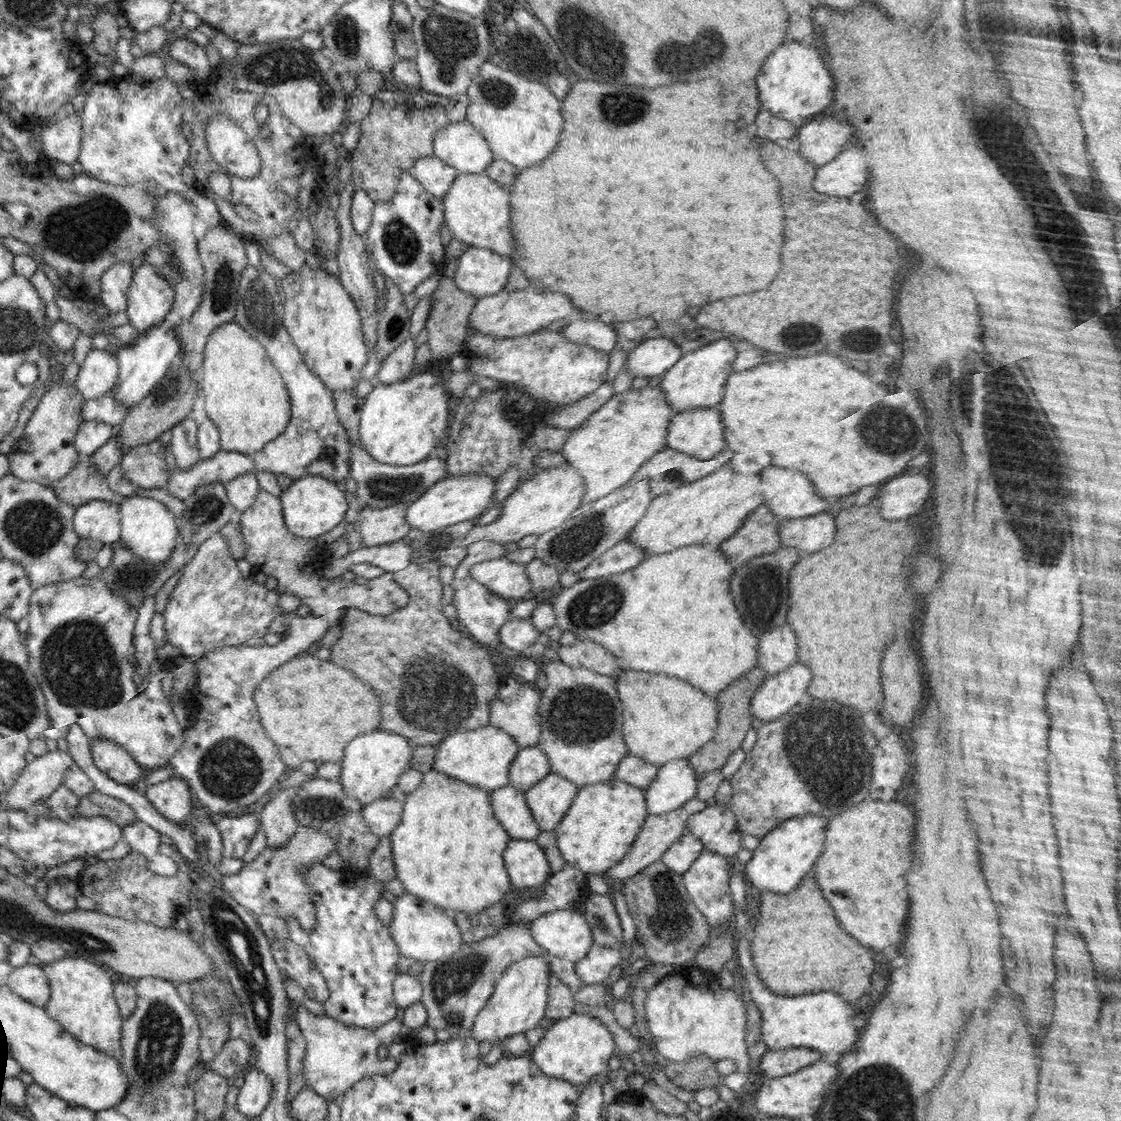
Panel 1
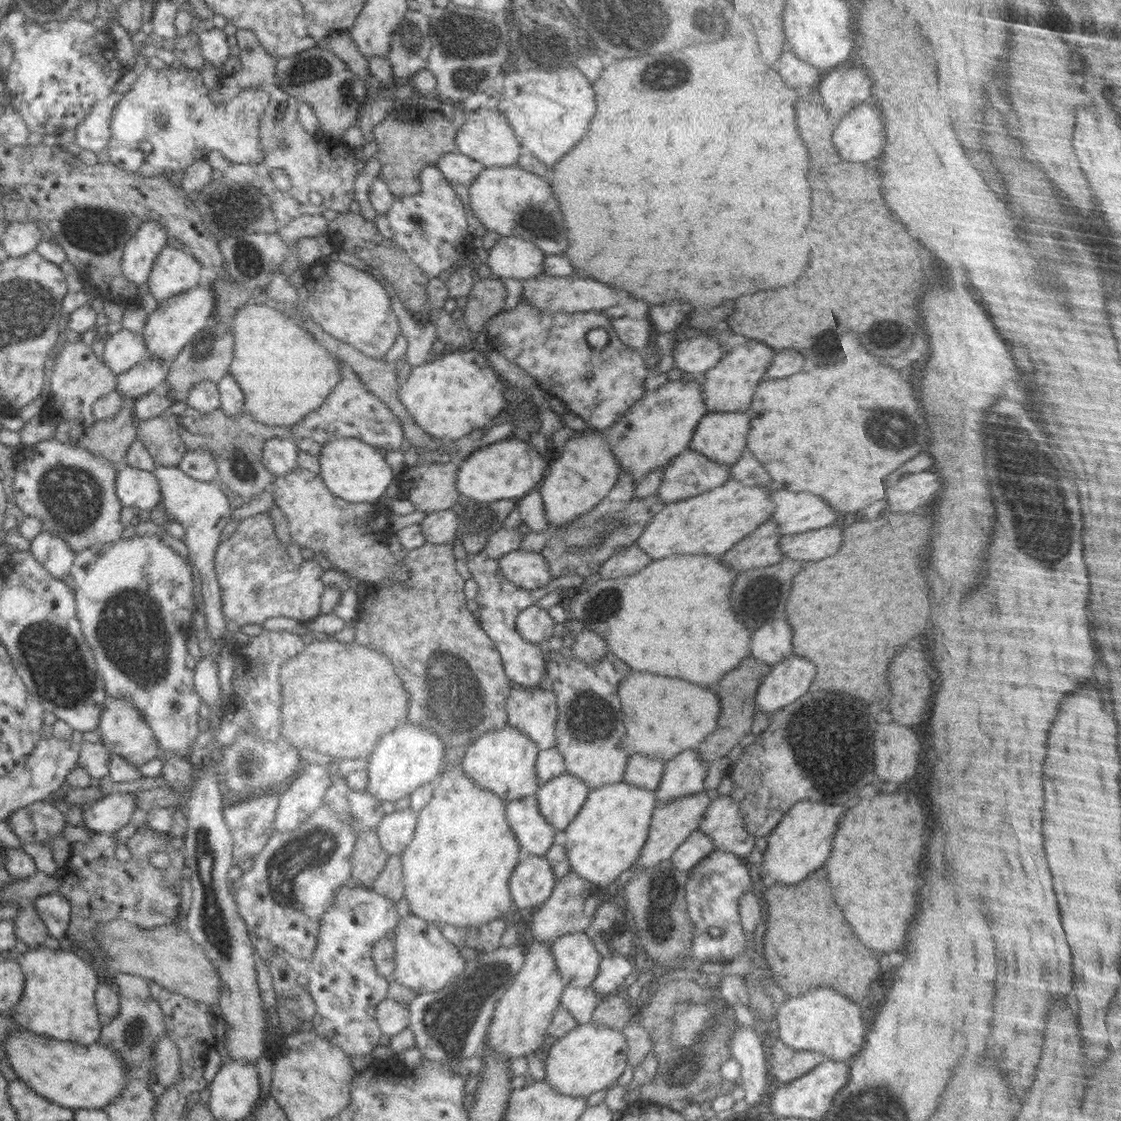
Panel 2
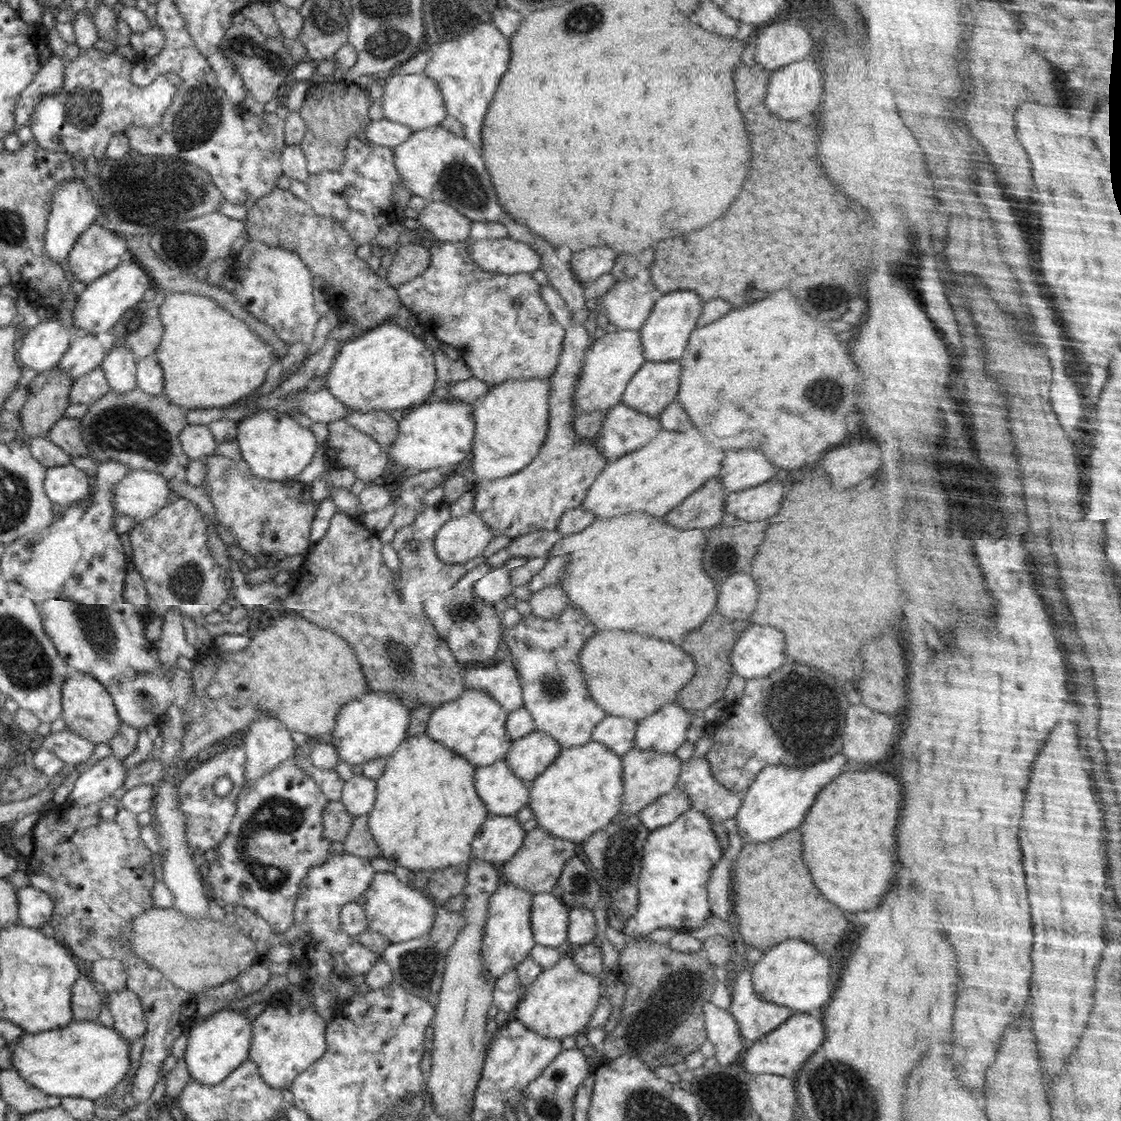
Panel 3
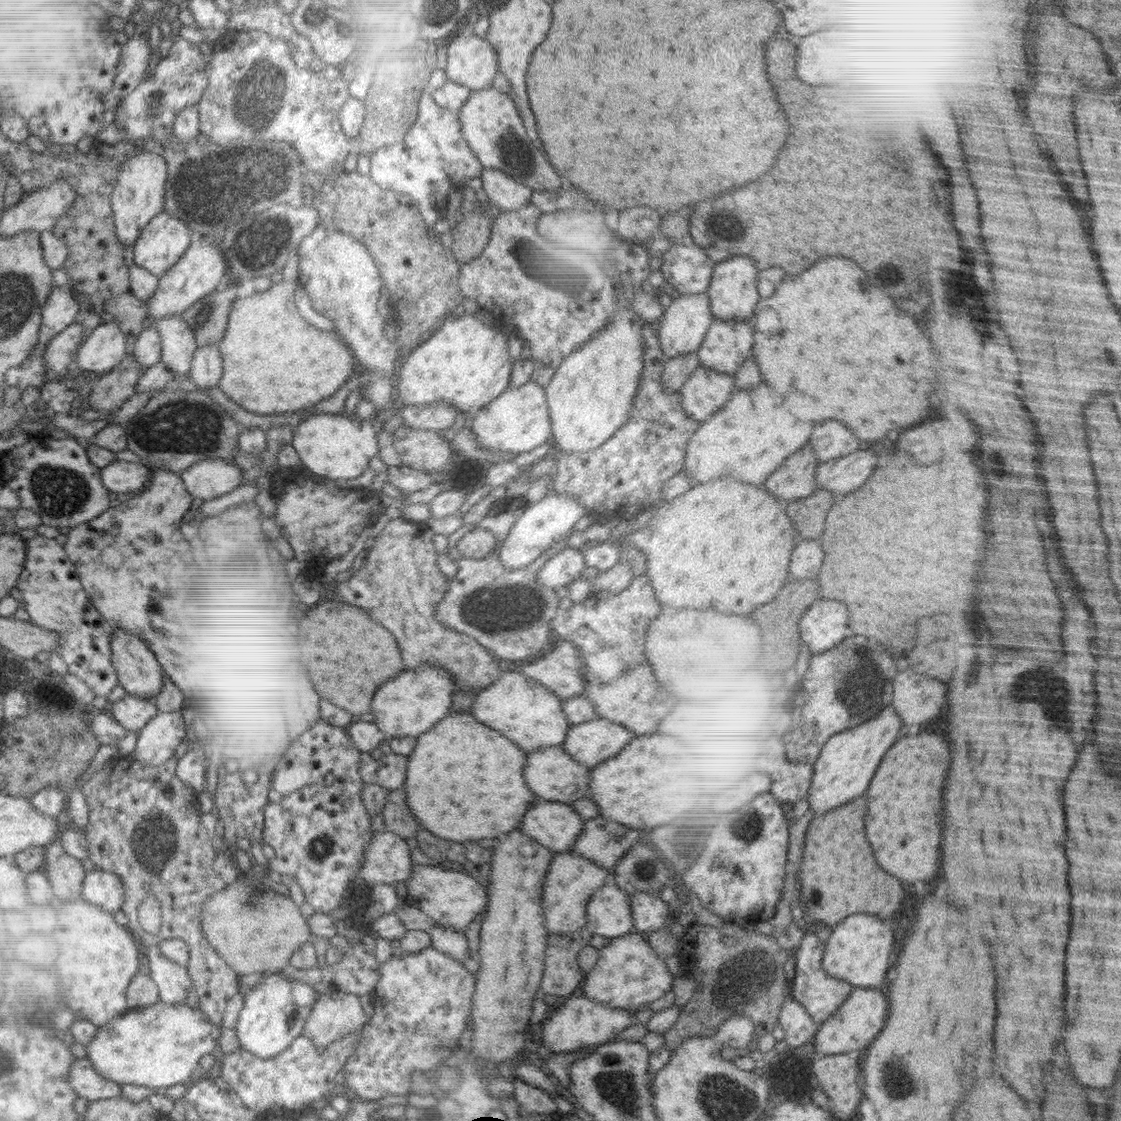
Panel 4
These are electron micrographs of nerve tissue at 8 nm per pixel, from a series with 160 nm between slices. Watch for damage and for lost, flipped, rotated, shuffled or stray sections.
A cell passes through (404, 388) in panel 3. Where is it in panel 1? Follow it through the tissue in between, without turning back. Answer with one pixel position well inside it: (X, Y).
(402, 423)

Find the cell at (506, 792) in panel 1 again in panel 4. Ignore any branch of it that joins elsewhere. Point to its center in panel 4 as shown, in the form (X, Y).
(555, 776)

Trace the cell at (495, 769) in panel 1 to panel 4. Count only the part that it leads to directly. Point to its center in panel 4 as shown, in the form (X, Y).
(516, 706)

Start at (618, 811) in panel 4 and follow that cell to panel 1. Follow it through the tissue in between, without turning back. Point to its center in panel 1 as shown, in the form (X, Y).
(605, 818)

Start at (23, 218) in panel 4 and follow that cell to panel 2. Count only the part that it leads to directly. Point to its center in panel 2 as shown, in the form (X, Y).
(20, 239)

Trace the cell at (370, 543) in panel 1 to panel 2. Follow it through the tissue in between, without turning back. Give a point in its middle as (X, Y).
(430, 486)

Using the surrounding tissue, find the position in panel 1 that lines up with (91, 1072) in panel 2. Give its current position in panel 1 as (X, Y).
(122, 1073)

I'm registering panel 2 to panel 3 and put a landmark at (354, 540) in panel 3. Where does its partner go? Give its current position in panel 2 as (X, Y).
(434, 554)

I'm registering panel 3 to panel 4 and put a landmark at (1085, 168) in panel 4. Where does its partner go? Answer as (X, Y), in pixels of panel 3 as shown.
(1040, 197)

